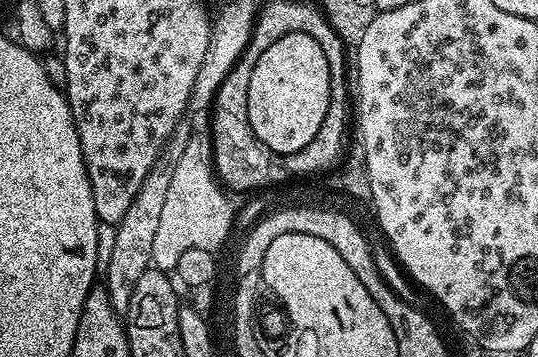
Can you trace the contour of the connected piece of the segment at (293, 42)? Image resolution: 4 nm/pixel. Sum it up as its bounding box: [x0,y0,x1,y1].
[247,33,331,157]

